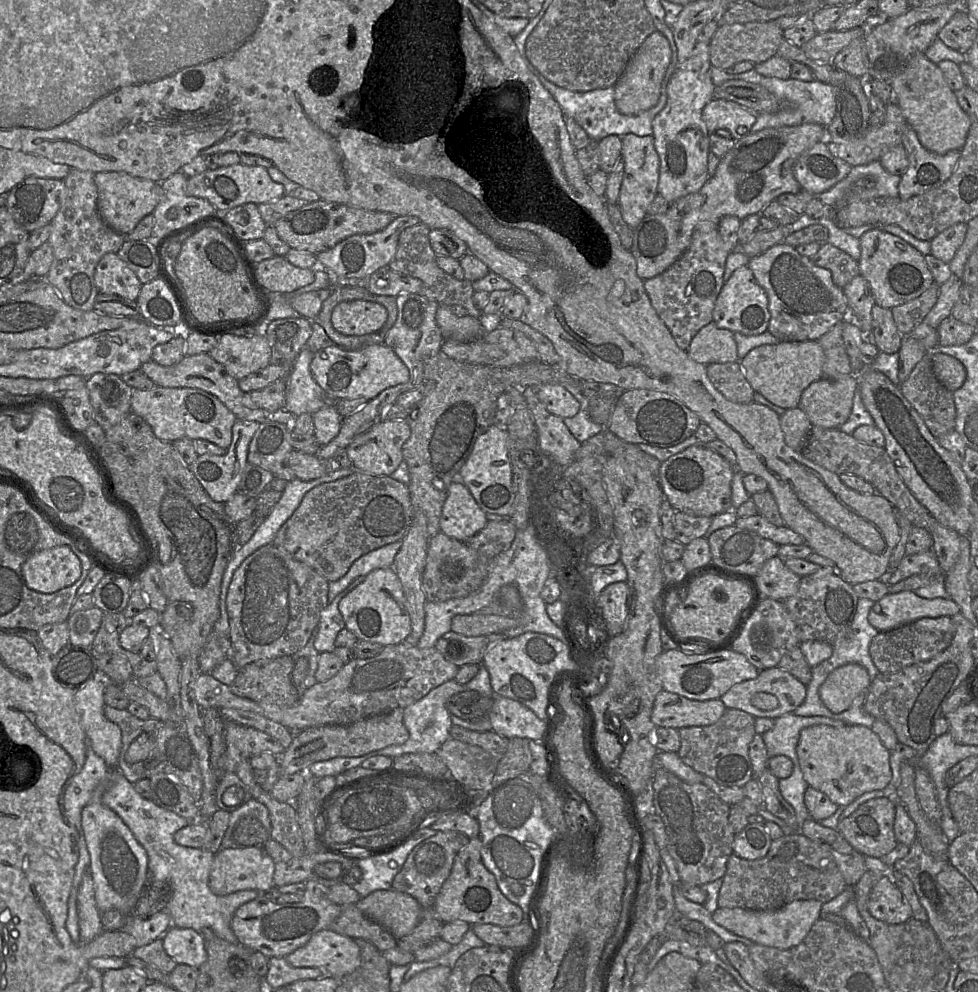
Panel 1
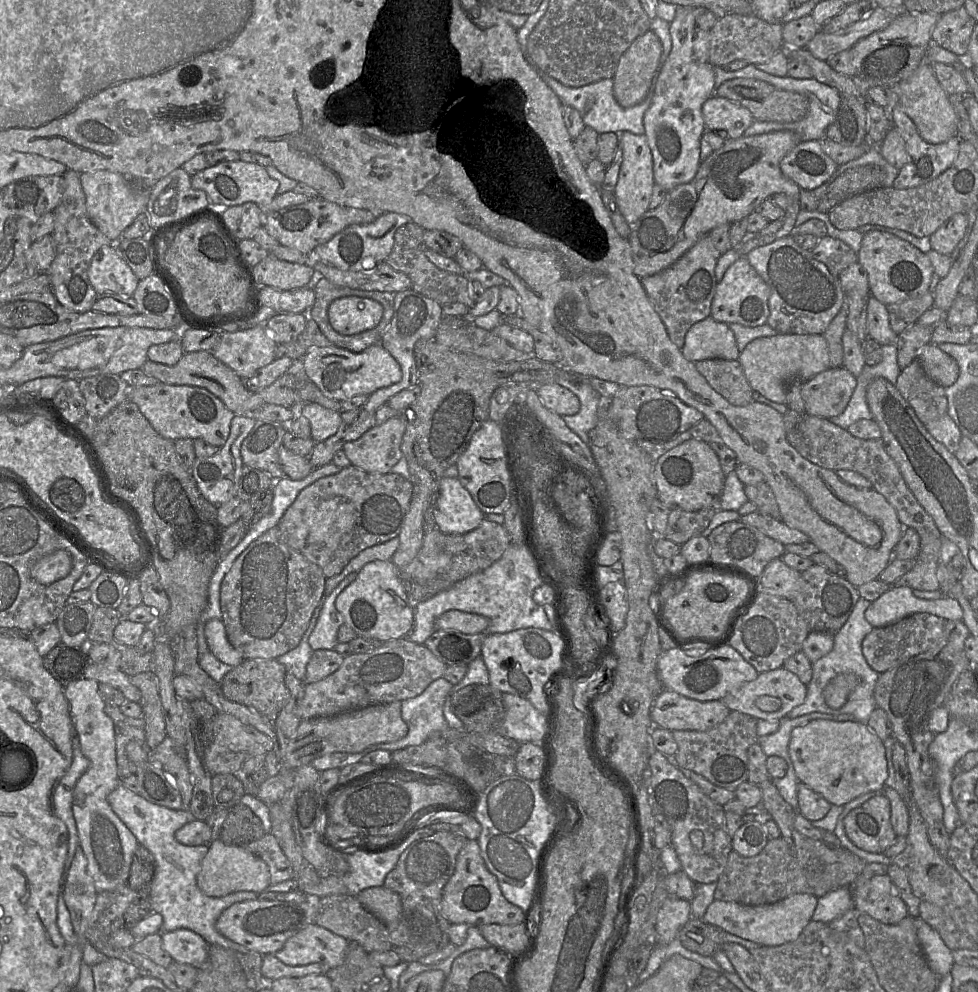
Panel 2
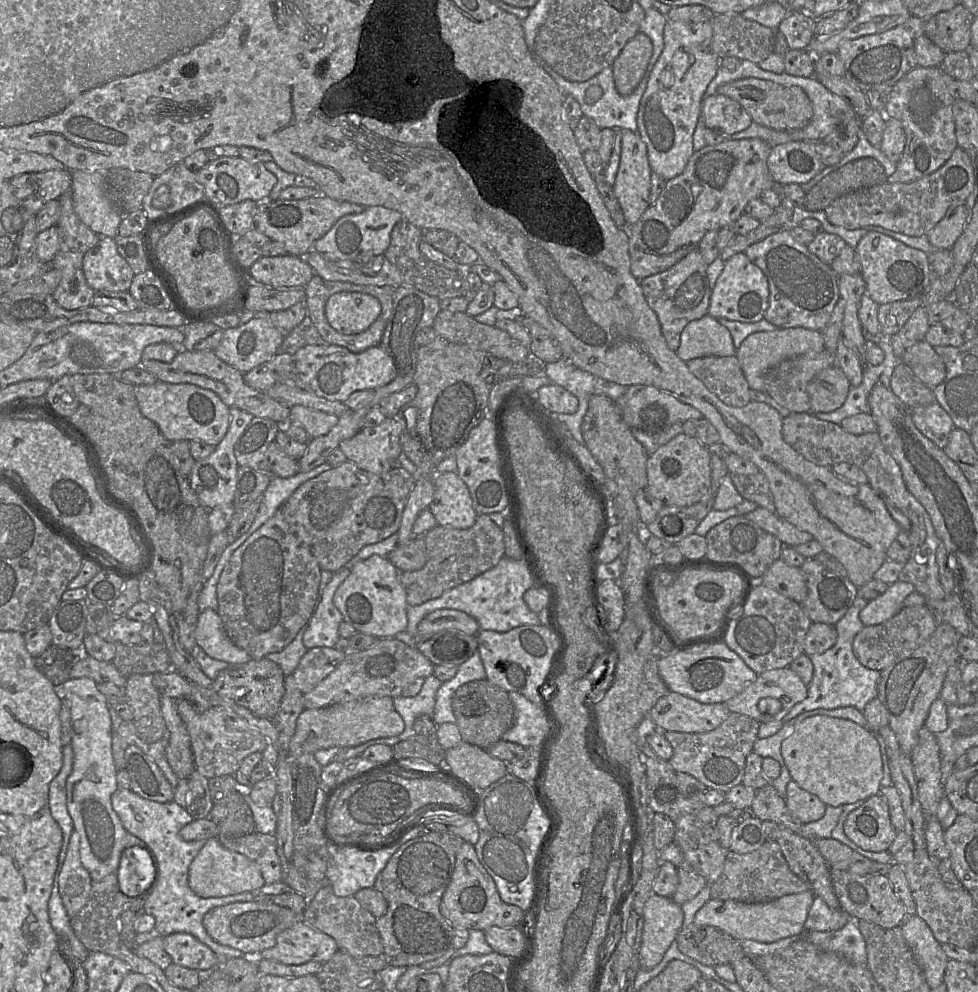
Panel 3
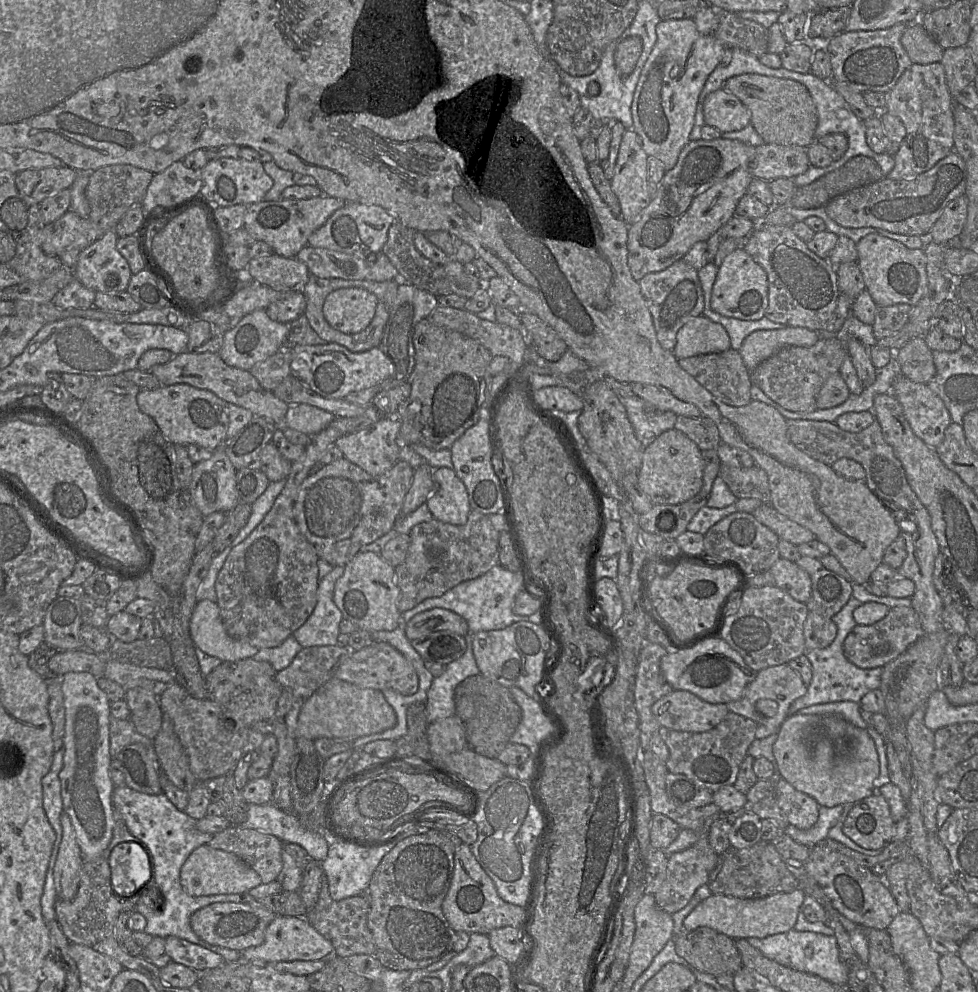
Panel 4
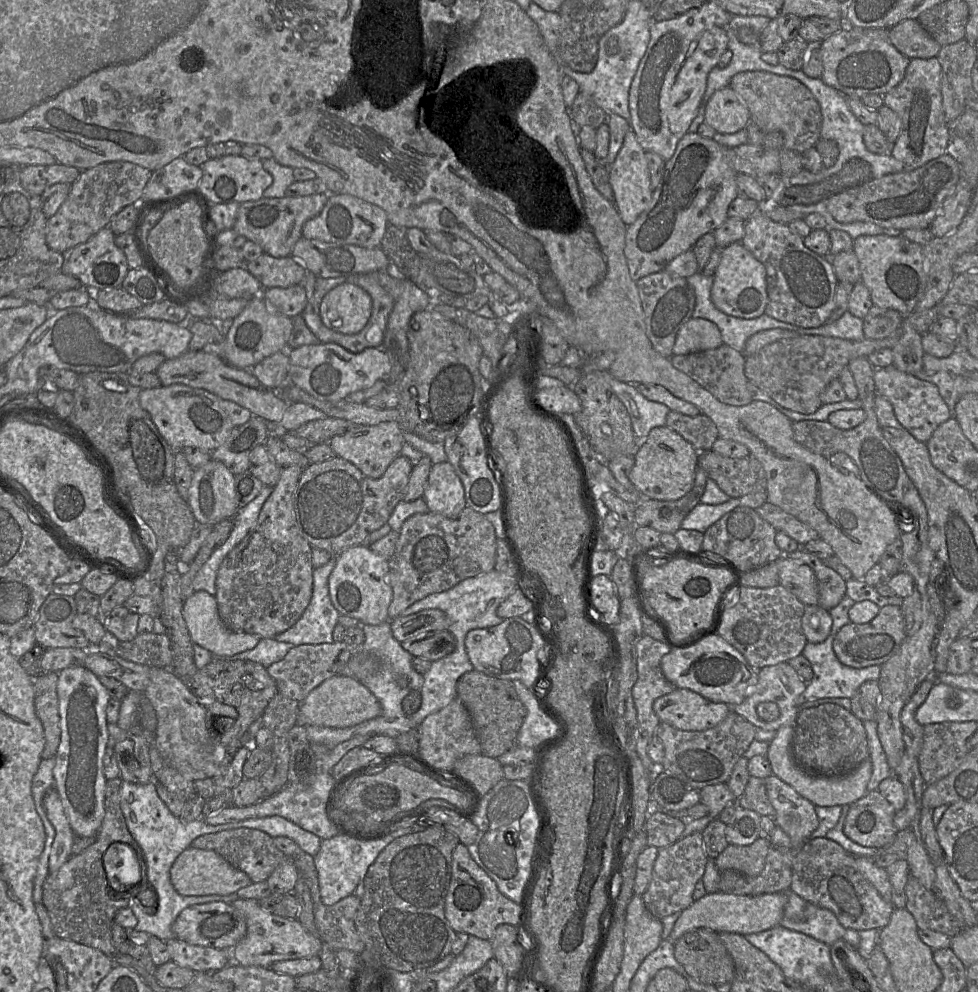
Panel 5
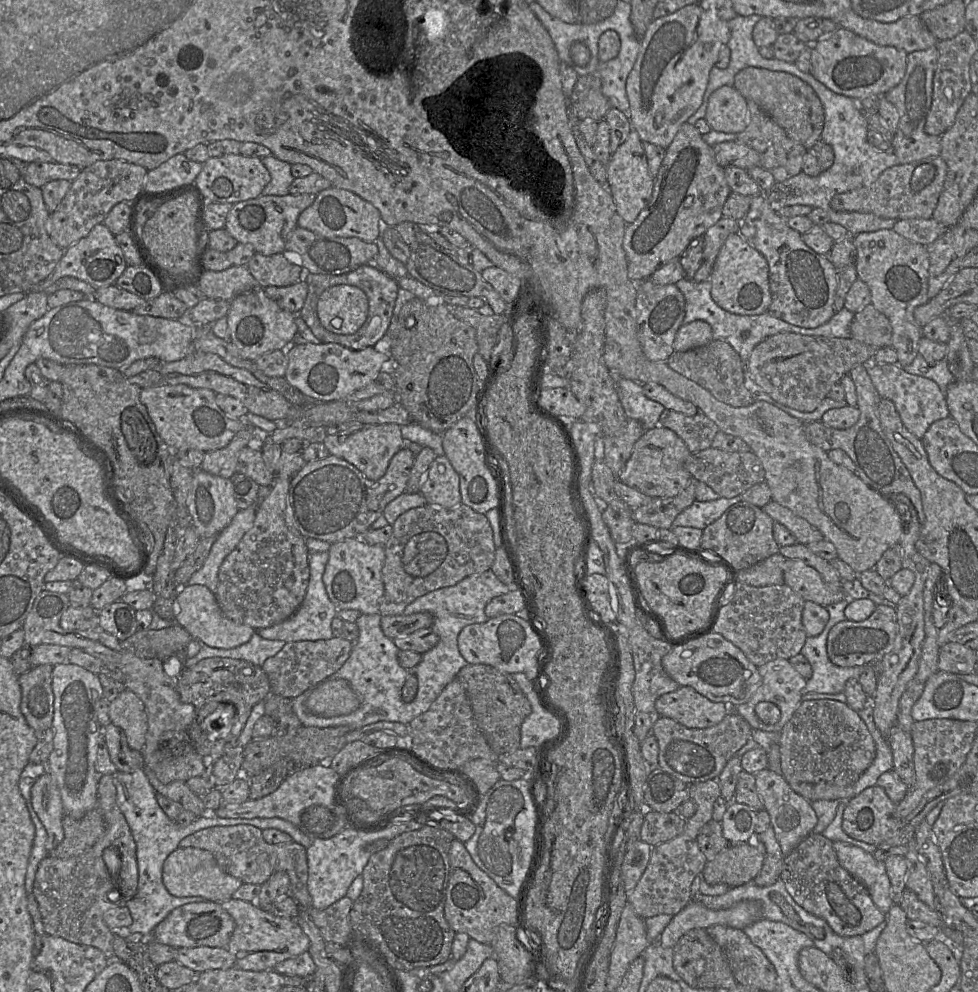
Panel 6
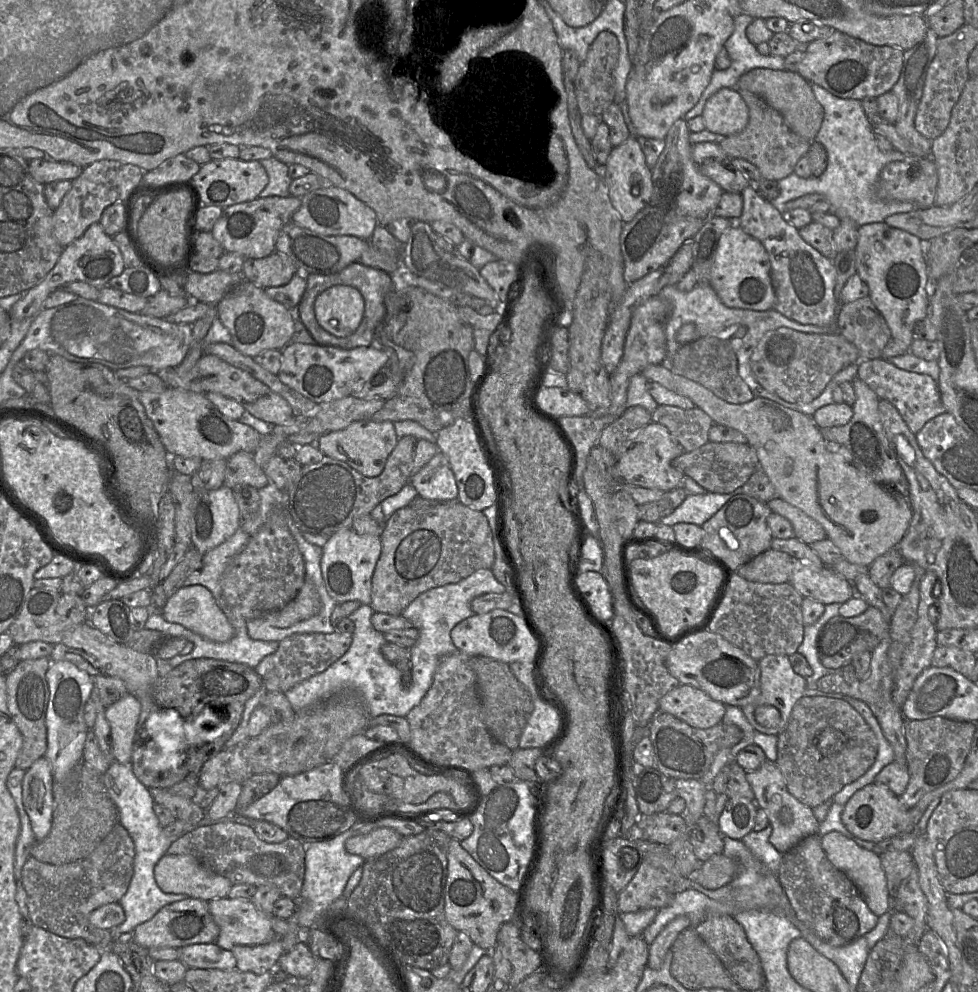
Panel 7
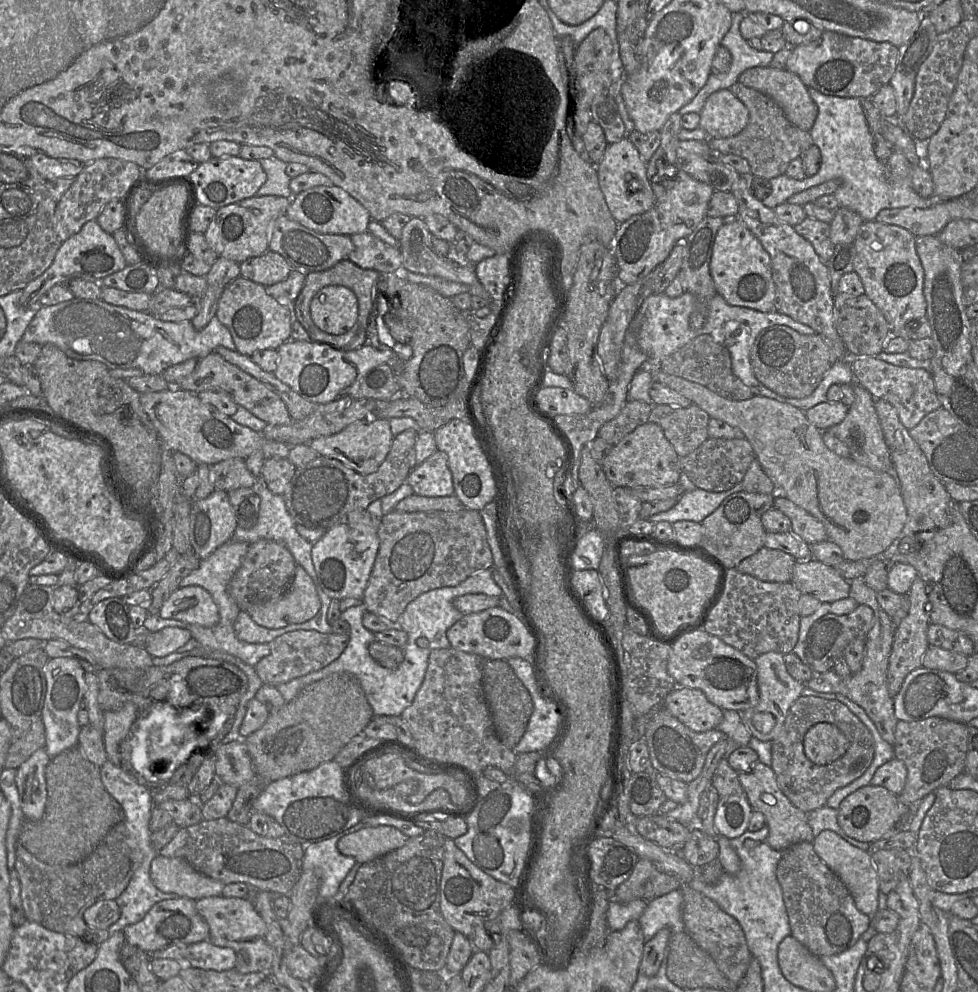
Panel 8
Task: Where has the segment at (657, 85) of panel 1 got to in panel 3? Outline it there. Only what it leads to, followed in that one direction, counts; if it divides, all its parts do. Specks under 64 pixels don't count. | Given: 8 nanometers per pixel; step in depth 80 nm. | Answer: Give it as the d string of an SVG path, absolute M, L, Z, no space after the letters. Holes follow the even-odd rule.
M638 32L623 47L613 63L613 76L617 91L623 96L634 92L642 80L653 54L653 43Z

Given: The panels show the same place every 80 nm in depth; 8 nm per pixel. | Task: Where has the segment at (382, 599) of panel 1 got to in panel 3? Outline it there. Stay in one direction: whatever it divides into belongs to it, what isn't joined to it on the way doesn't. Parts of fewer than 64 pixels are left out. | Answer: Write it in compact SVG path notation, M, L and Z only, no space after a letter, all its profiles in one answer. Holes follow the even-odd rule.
M372 555L355 564L348 577L337 588L333 601L343 619L356 631L377 638L394 638L408 625L406 592L399 579L399 570L384 556Z

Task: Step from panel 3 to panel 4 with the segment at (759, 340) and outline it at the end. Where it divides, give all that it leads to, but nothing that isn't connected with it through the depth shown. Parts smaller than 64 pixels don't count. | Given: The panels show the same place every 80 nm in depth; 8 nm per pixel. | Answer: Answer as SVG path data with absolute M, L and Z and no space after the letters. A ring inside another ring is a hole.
M801 327L757 330L744 339L738 351L745 366L751 372L761 362L784 347L808 347L814 345L819 339L819 332Z

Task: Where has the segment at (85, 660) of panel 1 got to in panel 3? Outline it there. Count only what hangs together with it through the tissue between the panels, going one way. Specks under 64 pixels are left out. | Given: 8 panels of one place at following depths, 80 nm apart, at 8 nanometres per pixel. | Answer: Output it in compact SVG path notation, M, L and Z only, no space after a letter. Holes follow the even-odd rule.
M51 644L39 656L34 657L35 666L54 686L70 679L70 671L79 660L77 651Z

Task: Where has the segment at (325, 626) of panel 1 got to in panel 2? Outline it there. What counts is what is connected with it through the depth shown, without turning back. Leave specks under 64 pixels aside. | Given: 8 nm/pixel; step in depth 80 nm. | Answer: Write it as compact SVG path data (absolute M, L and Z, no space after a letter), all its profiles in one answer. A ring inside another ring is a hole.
M357 573L348 574L326 597L313 632L309 637L309 644L313 650L334 650L338 643L338 630L344 624L343 615L337 610L335 600L337 596L357 577Z

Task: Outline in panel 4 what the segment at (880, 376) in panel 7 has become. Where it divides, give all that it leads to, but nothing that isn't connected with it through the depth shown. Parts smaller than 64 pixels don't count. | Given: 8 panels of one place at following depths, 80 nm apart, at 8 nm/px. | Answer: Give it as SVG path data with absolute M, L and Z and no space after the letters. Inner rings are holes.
M898 375L890 392L900 403L903 414L914 434L926 445L935 449L952 423L941 398L926 384L913 382Z

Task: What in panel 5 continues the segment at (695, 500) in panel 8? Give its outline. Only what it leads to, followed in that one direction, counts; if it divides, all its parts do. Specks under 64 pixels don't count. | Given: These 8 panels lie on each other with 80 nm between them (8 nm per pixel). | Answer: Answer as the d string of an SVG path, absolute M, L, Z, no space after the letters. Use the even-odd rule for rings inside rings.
M731 498L728 501L717 505L699 503L683 519L681 529L696 530L704 533L722 516L738 506L740 506L739 498Z

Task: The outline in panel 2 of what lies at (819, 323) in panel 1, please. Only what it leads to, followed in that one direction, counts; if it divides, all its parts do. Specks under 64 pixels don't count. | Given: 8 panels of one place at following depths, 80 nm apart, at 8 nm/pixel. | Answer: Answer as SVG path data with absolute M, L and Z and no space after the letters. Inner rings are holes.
M791 235L754 248L745 255L745 258L770 288L767 324L777 333L823 335L838 312L846 307L846 294L838 277L834 277L825 264L817 261L811 251L801 248Z

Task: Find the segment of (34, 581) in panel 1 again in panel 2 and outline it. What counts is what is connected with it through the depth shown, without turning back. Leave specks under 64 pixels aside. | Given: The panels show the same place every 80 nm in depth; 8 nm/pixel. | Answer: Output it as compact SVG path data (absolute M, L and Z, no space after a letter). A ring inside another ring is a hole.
M56 550L41 557L31 568L30 576L40 584L51 584L65 578L71 571L72 558L65 550Z

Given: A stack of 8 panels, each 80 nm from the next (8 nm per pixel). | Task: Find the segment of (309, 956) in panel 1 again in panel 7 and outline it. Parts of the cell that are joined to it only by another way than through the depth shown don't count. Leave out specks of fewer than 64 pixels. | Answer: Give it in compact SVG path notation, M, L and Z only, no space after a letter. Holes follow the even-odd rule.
M221 898L208 901L208 909L213 920L219 928L219 935L216 944L228 951L231 951L236 958L236 968L242 972L253 972L261 974L273 971L277 967L278 959L303 942L303 931L292 919L280 919L274 915L266 915L260 912L249 899Z

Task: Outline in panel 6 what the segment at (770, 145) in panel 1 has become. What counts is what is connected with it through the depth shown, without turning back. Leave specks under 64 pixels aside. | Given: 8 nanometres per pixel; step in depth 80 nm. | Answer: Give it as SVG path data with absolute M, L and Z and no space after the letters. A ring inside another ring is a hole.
M684 123L665 150L661 167L654 178L652 196L648 205L639 213L635 221L626 226L623 249L627 257L629 279L635 283L642 282L664 264L680 257L693 239L702 237L723 217L722 208L730 193L724 168L716 162L712 146L702 139L702 134L695 126Z

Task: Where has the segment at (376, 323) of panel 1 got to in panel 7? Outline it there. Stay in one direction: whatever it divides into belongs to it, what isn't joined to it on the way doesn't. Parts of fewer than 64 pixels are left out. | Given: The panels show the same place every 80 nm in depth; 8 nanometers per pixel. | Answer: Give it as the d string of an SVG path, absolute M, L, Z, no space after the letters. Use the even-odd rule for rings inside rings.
M335 285L321 292L314 303L319 325L330 334L346 337L353 334L364 316L365 301L352 286Z

